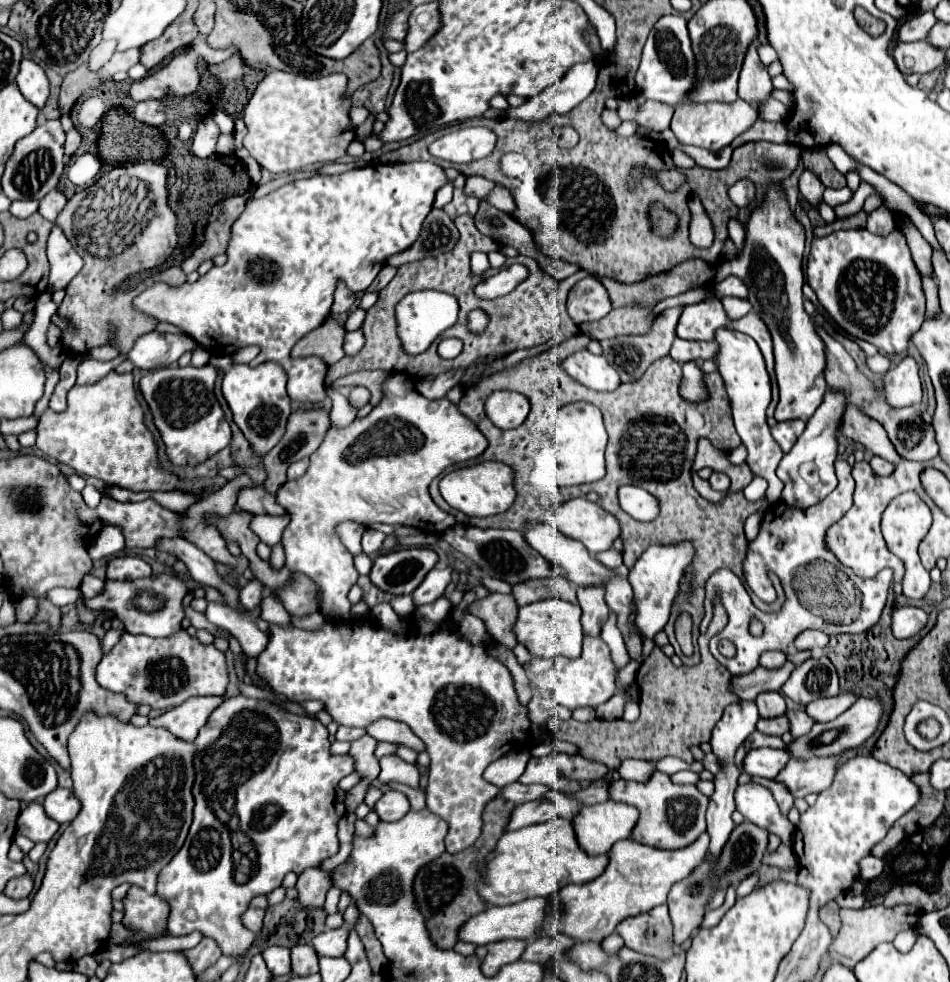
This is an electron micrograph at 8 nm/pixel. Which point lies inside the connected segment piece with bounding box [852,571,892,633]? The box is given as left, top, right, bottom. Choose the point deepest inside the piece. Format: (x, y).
(874, 591)

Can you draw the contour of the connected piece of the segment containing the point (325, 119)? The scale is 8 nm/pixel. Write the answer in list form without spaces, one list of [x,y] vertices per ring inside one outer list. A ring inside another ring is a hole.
[[[270,71],[244,107],[242,119],[248,129],[244,147],[270,173],[300,171],[314,163],[342,159],[356,137],[350,121],[352,99],[346,97],[346,85],[344,73],[312,79],[286,71]]]

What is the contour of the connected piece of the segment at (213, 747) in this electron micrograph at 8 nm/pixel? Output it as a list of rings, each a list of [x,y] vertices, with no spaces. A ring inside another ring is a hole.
[[[244,695],[224,699],[224,703],[208,717],[206,725],[200,729],[200,735],[196,737],[194,743],[196,743],[196,757],[194,757],[196,781],[194,781],[194,789],[192,789],[194,799],[196,799],[194,821],[192,821],[190,833],[188,833],[182,849],[174,855],[174,859],[158,875],[158,895],[170,905],[170,915],[168,915],[170,935],[188,935],[192,931],[200,931],[206,937],[216,939],[224,955],[232,955],[236,959],[236,957],[242,957],[256,939],[256,935],[240,923],[240,915],[248,909],[248,903],[256,895],[266,895],[272,889],[276,889],[282,883],[286,873],[294,871],[296,875],[300,875],[304,869],[318,867],[324,859],[338,853],[338,847],[340,847],[338,837],[336,837],[338,821],[346,813],[346,809],[344,809],[344,795],[346,793],[340,791],[338,781],[354,771],[354,761],[348,755],[332,755],[330,753],[328,729],[318,719],[312,719],[312,717],[306,717],[306,715],[294,715],[280,705],[274,705],[270,701],[250,699],[250,697],[244,697]]]

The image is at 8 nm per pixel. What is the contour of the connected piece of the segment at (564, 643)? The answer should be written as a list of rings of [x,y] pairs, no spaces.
[[[546,599],[546,601],[538,601],[526,607],[518,609],[518,617],[516,617],[516,625],[514,625],[514,633],[518,643],[524,643],[524,647],[534,655],[534,657],[542,657],[542,659],[550,659],[556,655],[564,655],[564,657],[580,657],[582,653],[582,625],[580,625],[580,607],[574,603],[566,603],[562,599]]]

